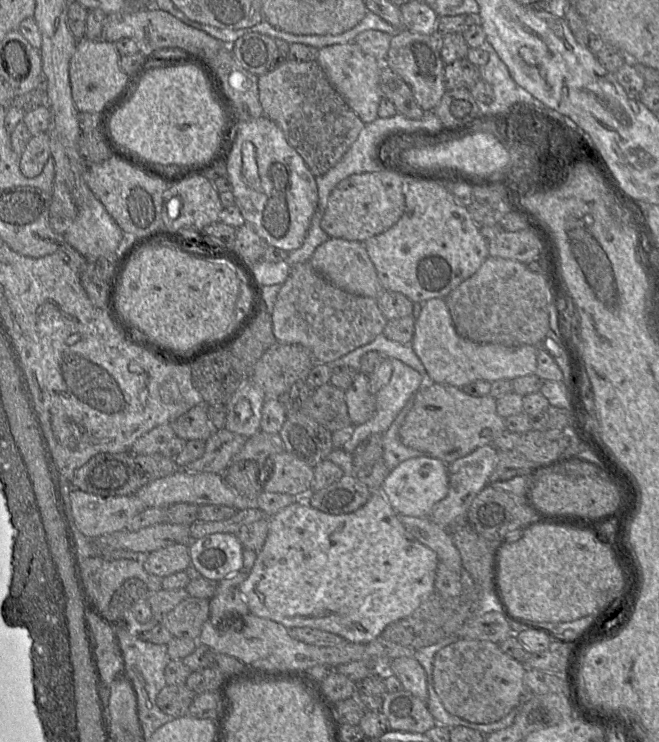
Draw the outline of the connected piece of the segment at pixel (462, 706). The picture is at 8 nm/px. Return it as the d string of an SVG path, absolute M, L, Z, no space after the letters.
M460 638L434 655L433 686L447 712L469 722L488 724L500 720L523 701L526 671L526 666L504 653L499 644Z

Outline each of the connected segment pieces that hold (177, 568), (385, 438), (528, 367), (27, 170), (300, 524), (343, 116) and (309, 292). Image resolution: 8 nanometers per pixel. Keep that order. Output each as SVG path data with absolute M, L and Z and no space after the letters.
M172 545L150 552L145 570L160 578L185 571L191 565L189 545Z
M414 396L409 399L388 430L382 434L382 460L389 471L393 470L398 464L407 459L424 456L420 451L403 445L399 436L399 429L408 412L411 410L413 403Z
M432 298L422 304L415 321L412 348L426 369L429 382L462 388L483 380L513 380L535 374L537 348L530 345L504 346L494 343L477 343L461 336L452 321L449 308L443 298Z
M48 133L32 136L21 157L19 168L27 178L38 176L50 157L50 139Z
M373 490L368 502L352 513L340 515L325 513L310 506L305 499L301 498L268 518L269 528L265 543L257 553L253 568L240 585L240 592L248 604L250 613L258 617L270 619L286 628L311 627L337 634L351 643L367 644L380 636L390 623L409 616L435 591L435 577L439 562L437 554L421 544L404 528L399 520L399 514L379 490Z
M286 61L277 69L258 77L258 91L259 91L259 101L263 108L264 115L273 122L275 122L282 129L289 144L300 154L300 156L303 158L306 165L308 166L308 168L315 177L324 175L341 160L341 158L349 150L352 144L356 141L360 132L365 126L365 123L348 106L344 98L337 92L334 86L327 79L324 71L322 70L322 68L320 67L317 61L310 61L310 62Z
M310 261L297 263L280 288L271 314L272 331L278 342L299 344L306 347L316 363L333 363L351 351L372 342L383 333L388 321L380 311L376 298L347 292L326 279L311 265Z

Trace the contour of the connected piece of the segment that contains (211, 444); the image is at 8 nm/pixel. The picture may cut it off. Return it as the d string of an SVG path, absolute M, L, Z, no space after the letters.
M222 428L220 430L214 430L211 436L205 441L206 445L203 455L188 464L186 467L179 469L185 469L191 472L224 474L228 466L233 461L234 455L239 452L247 439L248 438L240 434L231 432L225 428Z

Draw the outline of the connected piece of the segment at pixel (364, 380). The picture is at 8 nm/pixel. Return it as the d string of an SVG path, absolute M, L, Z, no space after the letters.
M358 372L353 383L345 390L348 415L353 425L368 421L375 411L375 394L370 391L369 375Z

